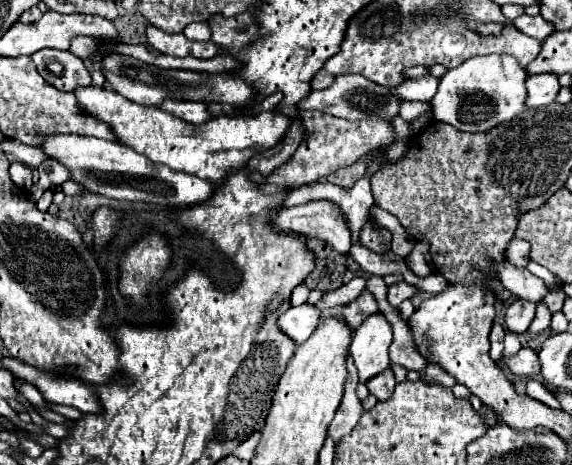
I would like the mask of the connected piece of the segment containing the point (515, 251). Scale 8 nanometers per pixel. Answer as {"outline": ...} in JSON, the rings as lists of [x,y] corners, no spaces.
{"outline":[[[513,239],[505,251],[505,257],[511,265],[525,269],[529,263],[529,243],[521,239]]]}

